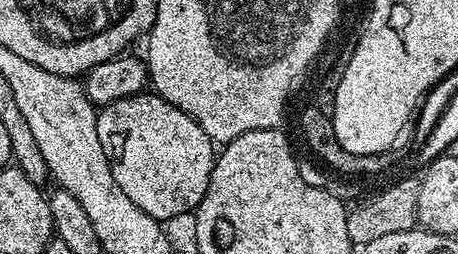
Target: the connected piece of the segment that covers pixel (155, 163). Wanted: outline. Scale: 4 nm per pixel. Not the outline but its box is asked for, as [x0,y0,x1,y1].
[96,94,216,222]

